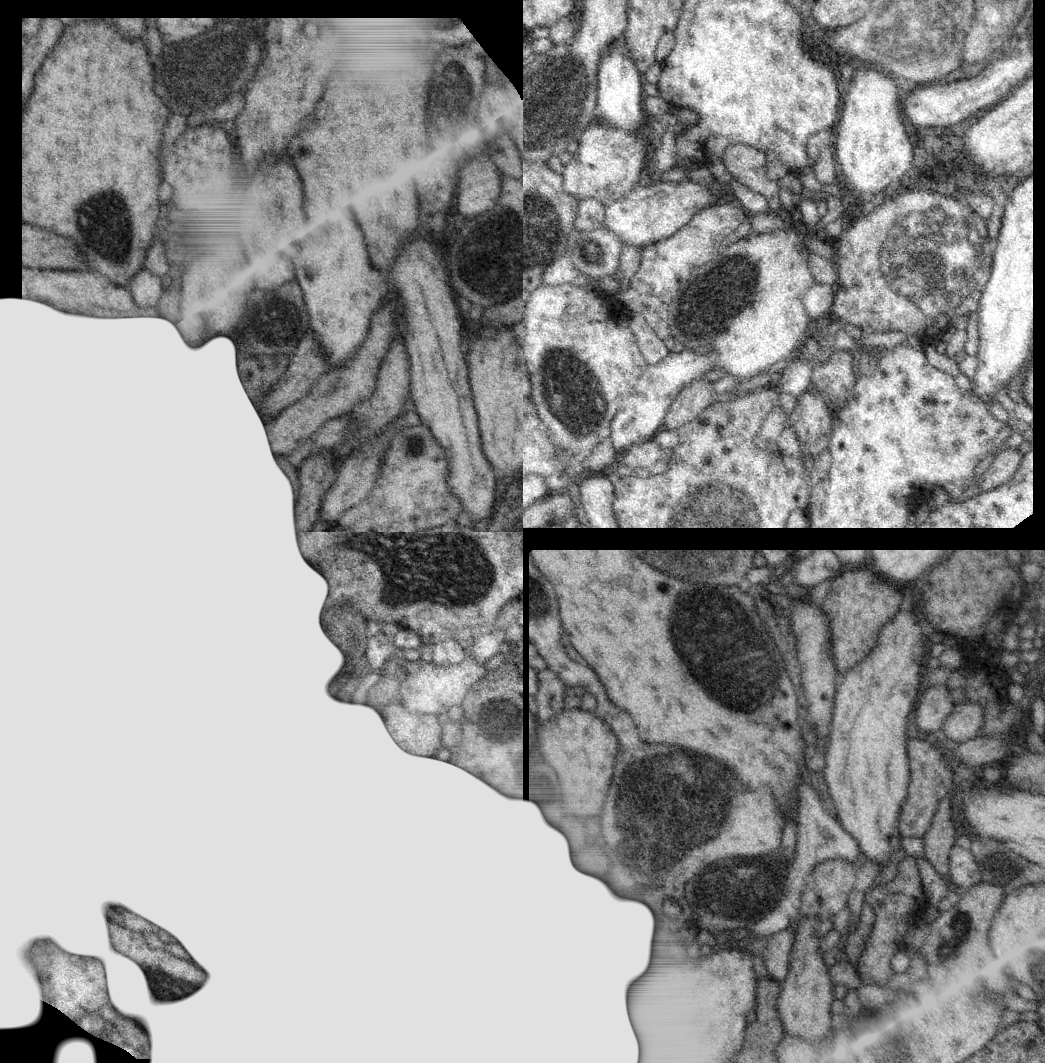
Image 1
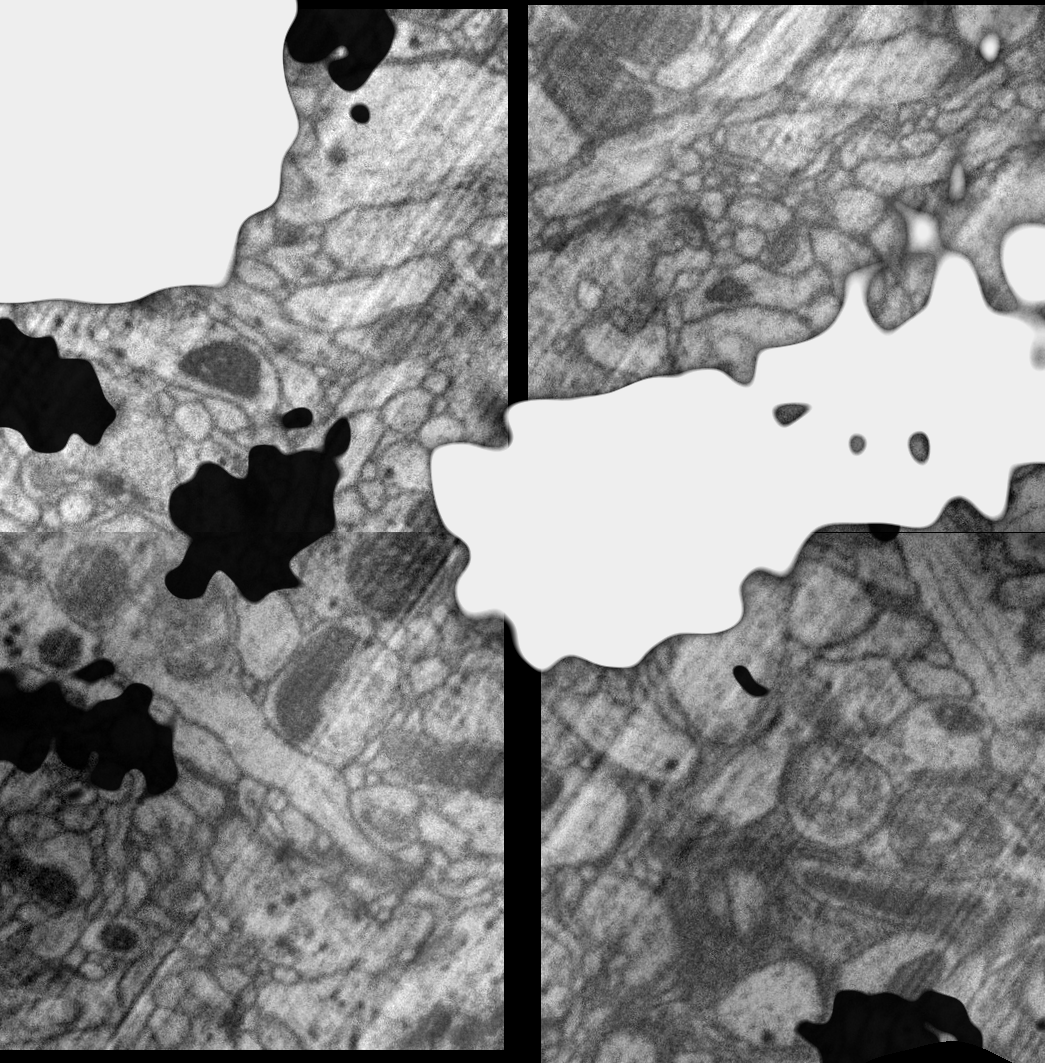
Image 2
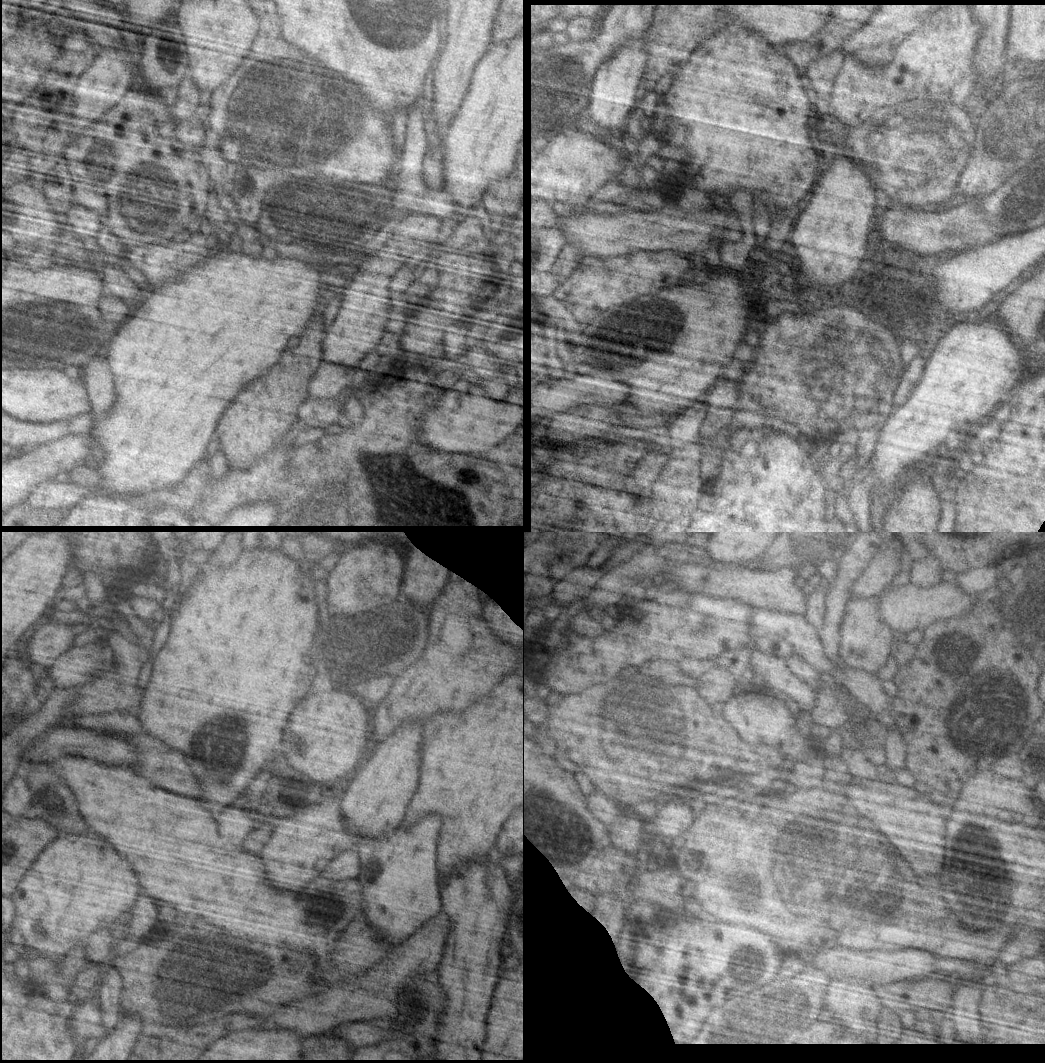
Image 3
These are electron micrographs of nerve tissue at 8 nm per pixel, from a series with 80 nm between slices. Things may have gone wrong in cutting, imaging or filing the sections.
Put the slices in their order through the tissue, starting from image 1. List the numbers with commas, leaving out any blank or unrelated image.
1, 3, 2

